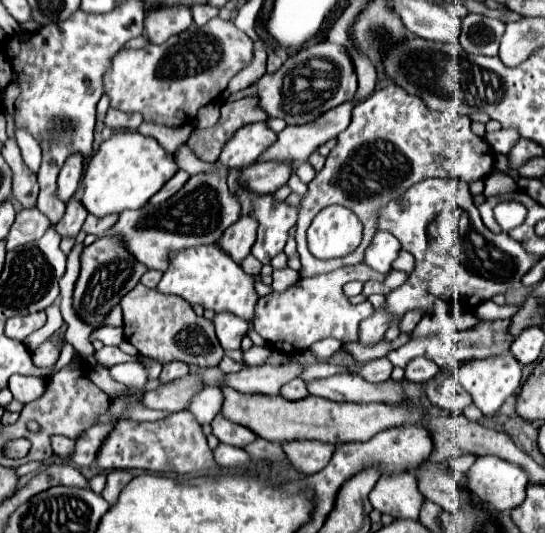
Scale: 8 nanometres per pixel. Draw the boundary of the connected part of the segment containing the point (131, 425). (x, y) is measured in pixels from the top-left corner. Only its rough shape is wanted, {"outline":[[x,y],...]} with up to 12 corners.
{"outline":[[190,411],[118,421],[96,465],[194,473],[214,467]]}

